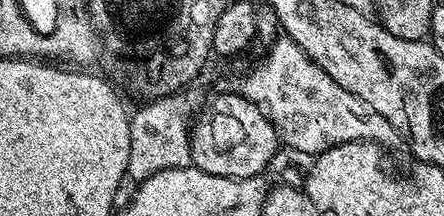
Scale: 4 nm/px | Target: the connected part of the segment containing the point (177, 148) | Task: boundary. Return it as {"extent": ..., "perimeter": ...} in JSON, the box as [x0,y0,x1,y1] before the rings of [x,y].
{"extent":[127,94,194,181],"perimeter":[[[187,94],[164,95],[161,99],[145,102],[144,107],[131,112],[130,161],[127,178],[133,181],[148,179],[162,169],[178,169],[192,166],[192,136],[190,124],[194,119],[192,103]]]}

